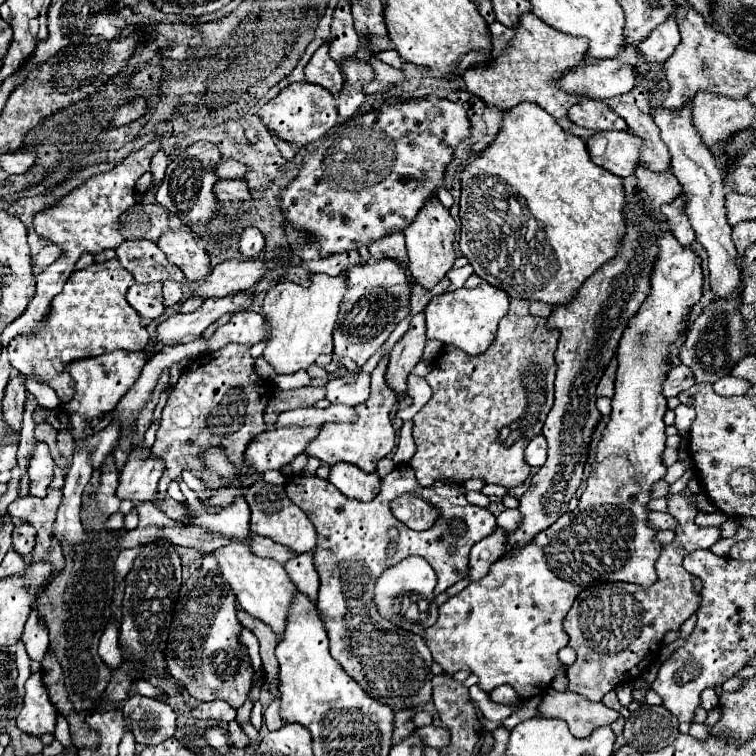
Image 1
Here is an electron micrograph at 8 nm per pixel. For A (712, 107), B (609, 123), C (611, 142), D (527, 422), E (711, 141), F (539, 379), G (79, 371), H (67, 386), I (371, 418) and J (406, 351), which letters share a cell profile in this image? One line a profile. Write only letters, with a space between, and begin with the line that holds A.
A E
B
C
D F
G
H
I
J

